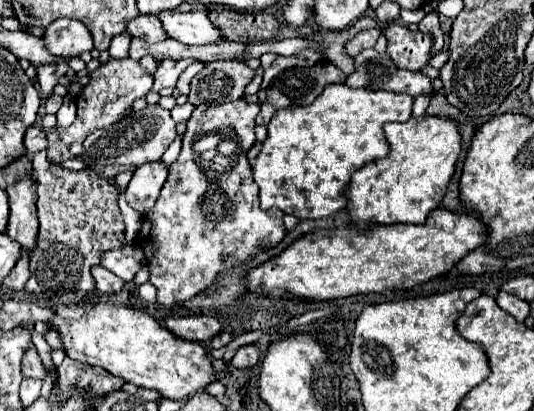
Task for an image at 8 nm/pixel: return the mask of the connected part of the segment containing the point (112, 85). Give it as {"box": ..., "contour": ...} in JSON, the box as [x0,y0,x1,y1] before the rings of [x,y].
{"box":[58,59,154,145],"contour":[[[110,59],[108,63],[102,63],[100,69],[92,73],[92,81],[76,97],[76,107],[78,107],[76,121],[66,129],[58,127],[60,139],[66,145],[70,145],[74,141],[82,143],[96,129],[104,129],[106,125],[114,125],[114,123],[122,121],[122,117],[128,117],[132,113],[132,103],[136,99],[146,97],[146,93],[152,89],[152,83],[154,83],[154,79],[134,59],[120,59],[120,61]]]}

